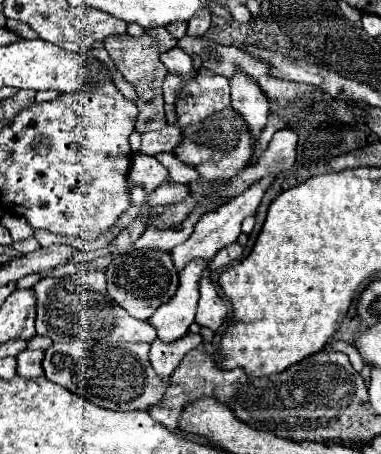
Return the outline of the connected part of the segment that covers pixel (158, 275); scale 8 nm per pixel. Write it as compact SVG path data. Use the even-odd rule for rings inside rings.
M128 250L118 252L112 256L110 266L106 268L106 282L108 282L108 294L130 312L130 316L138 320L148 320L158 306L168 302L174 292L178 290L178 270L172 264L170 254L162 250Z

